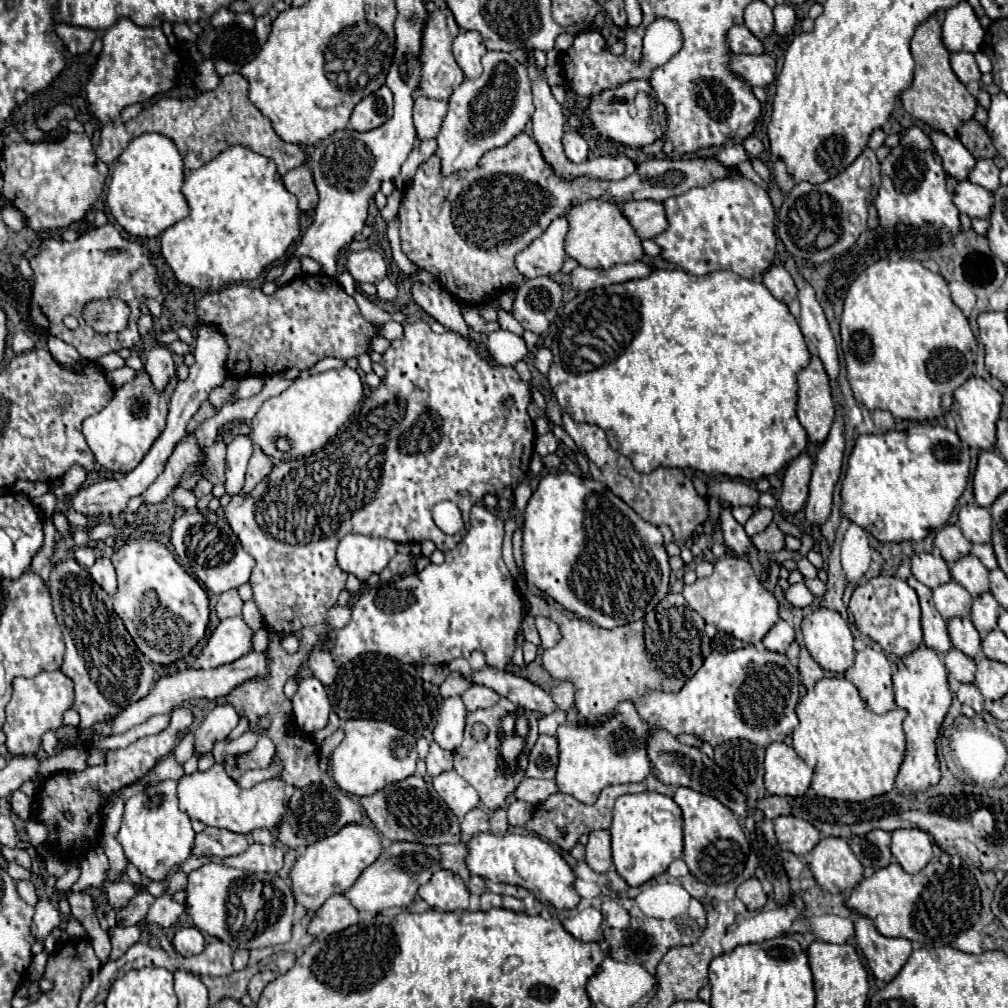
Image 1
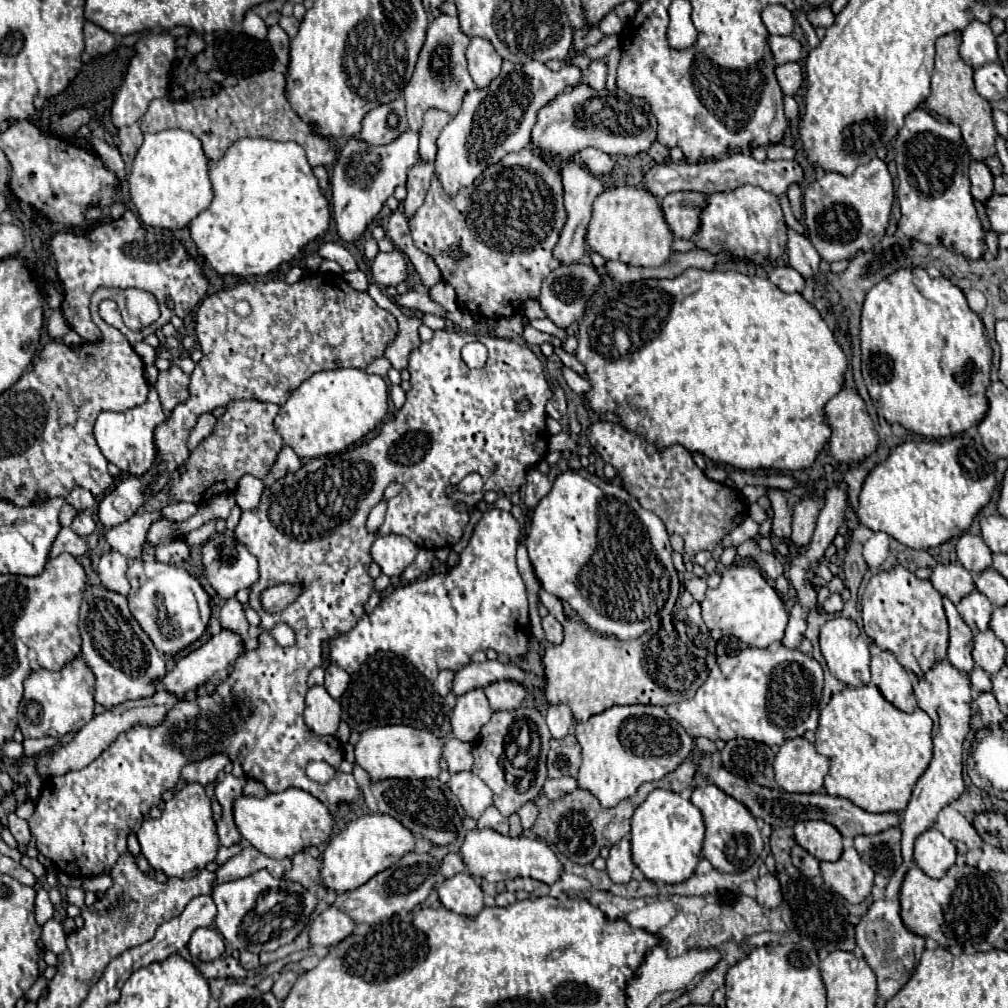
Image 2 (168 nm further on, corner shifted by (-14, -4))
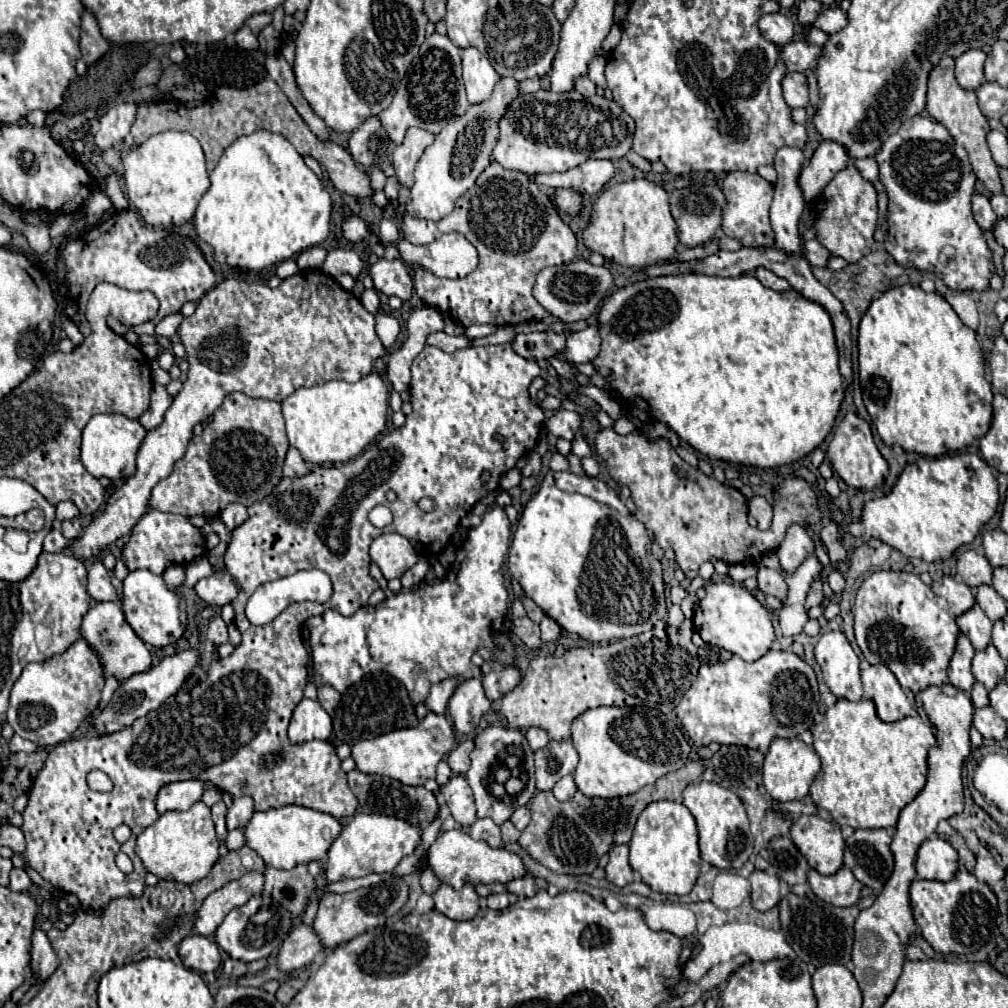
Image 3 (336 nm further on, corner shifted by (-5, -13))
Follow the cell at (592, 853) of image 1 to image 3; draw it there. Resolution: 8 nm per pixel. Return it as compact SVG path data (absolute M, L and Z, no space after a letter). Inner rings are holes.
M613 845L609 851L609 863L605 867L605 879L617 887L625 887L633 881L633 869L627 861L629 847L627 845Z

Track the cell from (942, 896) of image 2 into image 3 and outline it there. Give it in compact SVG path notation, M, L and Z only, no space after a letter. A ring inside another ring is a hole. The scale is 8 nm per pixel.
M959 869L947 883L915 879L909 889L909 899L919 933L937 953L975 953L989 941L991 929L995 929L997 897L989 885L977 881L967 869Z

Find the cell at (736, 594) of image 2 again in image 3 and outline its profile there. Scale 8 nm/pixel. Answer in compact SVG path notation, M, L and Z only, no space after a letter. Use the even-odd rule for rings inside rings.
M717 581L709 583L705 591L705 599L699 601L699 609L693 613L693 625L701 639L709 645L727 649L729 653L735 653L745 661L757 661L759 657L763 657L775 641L769 611L741 583Z

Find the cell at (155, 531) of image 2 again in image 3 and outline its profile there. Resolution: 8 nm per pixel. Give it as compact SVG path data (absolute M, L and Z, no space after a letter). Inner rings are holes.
M149 509L139 523L133 527L129 541L121 549L121 557L125 559L131 571L135 569L149 569L155 575L163 575L169 565L183 565L191 563L205 551L205 539L197 527L187 523L183 515L175 513L161 513L157 509Z

